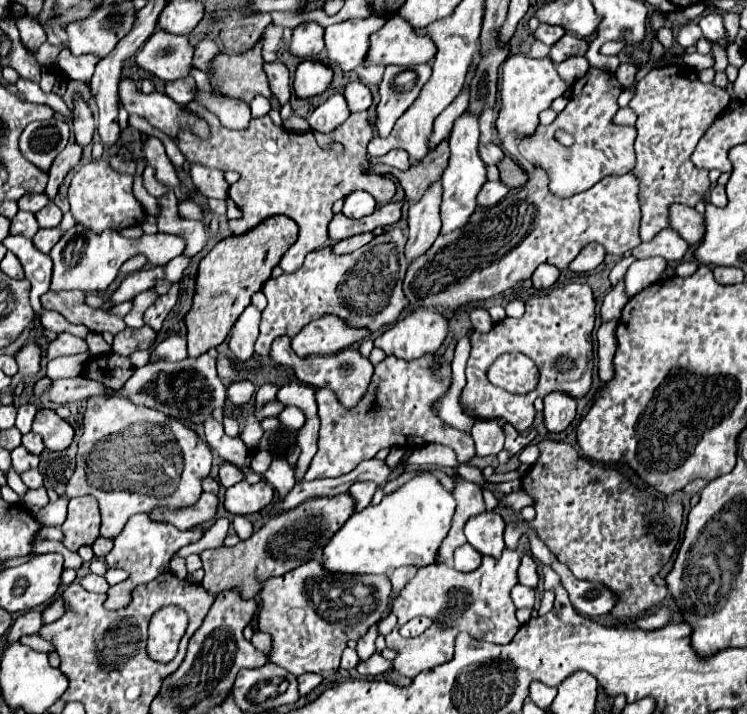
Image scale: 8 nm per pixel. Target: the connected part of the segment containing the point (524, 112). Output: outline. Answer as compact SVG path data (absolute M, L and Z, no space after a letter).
M525 54L509 56L501 68L501 110L497 118L499 138L503 138L507 132L517 132L517 138L529 136L529 132L533 132L539 124L539 112L549 108L551 102L567 88L569 84L561 80L555 64L549 58L529 58Z

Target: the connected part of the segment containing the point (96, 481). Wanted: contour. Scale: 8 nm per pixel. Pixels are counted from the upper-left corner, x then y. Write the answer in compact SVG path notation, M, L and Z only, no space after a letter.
M91 396L83 416L77 468L65 496L91 494L99 500L103 536L115 540L129 516L155 508L181 510L201 496L201 478L211 470L209 446L179 420L117 396Z

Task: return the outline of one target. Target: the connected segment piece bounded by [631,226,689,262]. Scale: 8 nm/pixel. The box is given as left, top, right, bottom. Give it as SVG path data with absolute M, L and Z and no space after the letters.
M667 226L653 240L643 242L637 248L633 248L631 250L631 256L637 258L637 260L661 256L667 262L675 262L675 260L681 260L683 258L683 254L687 252L687 248L689 248L689 244L679 234L675 234L673 228Z

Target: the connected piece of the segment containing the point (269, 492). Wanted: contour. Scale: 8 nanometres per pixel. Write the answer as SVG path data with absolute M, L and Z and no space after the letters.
M245 480L227 488L225 492L225 508L231 514L253 514L253 512L261 512L263 508L267 508L273 502L273 486L265 480L257 482L257 484L247 484Z

